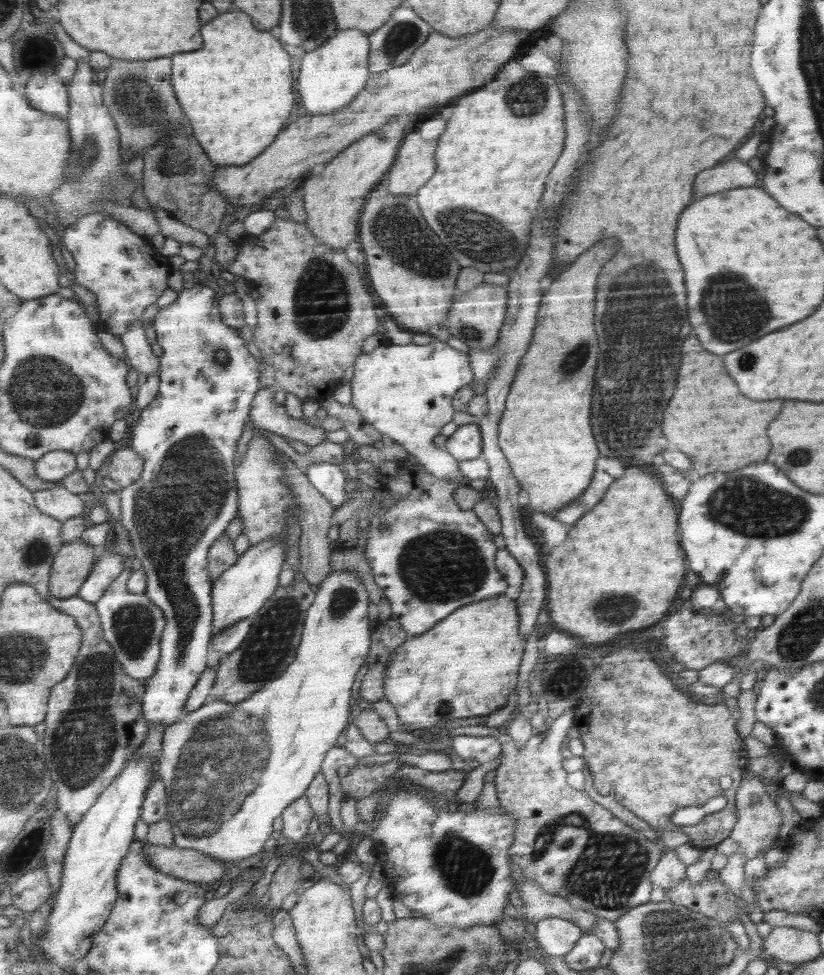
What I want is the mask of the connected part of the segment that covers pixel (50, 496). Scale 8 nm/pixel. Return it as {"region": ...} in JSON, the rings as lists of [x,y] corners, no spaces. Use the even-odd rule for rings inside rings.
{"region":[[[58,484],[54,488],[40,489],[35,493],[35,497],[42,512],[64,523],[83,515],[86,510],[86,502],[78,494],[70,492],[64,485]]]}

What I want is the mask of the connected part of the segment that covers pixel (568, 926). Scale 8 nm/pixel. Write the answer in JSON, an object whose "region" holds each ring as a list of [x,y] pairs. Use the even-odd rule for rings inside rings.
{"region":[[[548,917],[535,924],[535,939],[541,949],[550,956],[568,954],[584,931],[572,921],[560,917]]]}

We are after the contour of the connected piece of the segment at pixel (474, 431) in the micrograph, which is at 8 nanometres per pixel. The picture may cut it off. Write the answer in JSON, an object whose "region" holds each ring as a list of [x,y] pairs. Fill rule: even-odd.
{"region":[[[475,423],[460,425],[446,440],[446,450],[457,460],[472,460],[482,455],[482,429]]]}

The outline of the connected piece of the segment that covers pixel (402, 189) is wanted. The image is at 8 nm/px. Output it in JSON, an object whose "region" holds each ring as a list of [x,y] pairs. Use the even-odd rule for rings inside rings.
{"region":[[[418,129],[407,134],[398,158],[388,174],[388,193],[414,194],[436,170],[434,162],[436,140],[424,142]]]}

